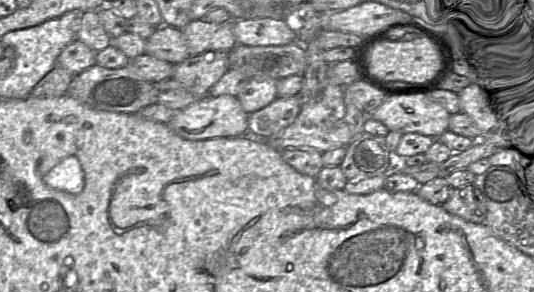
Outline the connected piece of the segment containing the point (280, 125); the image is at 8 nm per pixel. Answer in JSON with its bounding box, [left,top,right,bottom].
[248,95,303,139]

